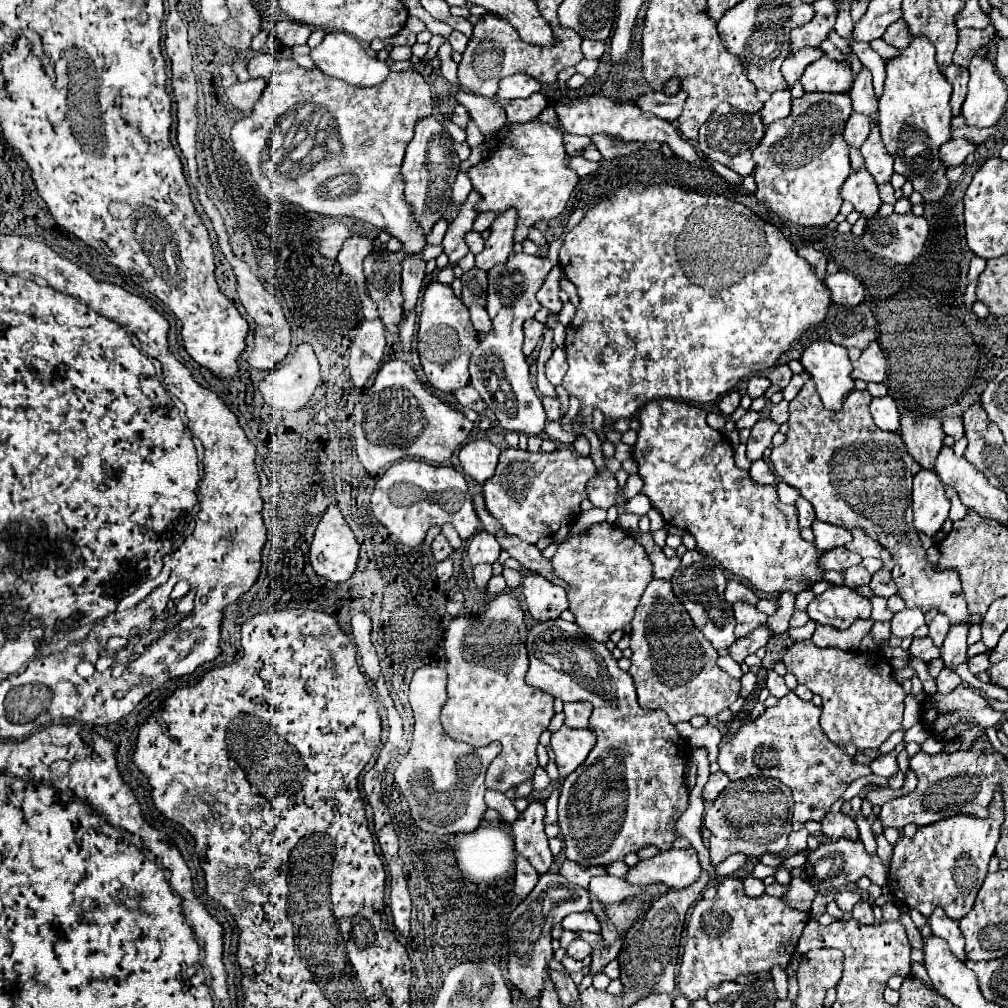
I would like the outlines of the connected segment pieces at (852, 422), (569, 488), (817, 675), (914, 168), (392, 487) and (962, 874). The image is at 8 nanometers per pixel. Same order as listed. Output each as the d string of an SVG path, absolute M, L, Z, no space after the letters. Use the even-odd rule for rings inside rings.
M810 378L789 403L791 417L787 421L787 441L781 447L773 447L771 453L775 473L781 481L799 489L815 507L819 521L841 525L849 531L863 529L893 555L893 581L899 587L897 595L907 607L919 607L925 613L939 609L953 625L961 621L981 623L977 615L967 615L959 575L953 569L937 569L937 565L927 559L927 551L913 527L913 457L907 453L907 447L897 433L879 431L879 427L875 427L867 409L871 400L868 390L855 389L840 411L827 411ZM859 443L863 443L863 451L859 451Z
M507 449L499 457L495 475L483 485L485 505L509 535L517 535L527 543L537 543L541 537L551 537L559 527L571 523L579 513L581 501L587 499L585 487L595 473L597 467L591 457L583 457L573 449L553 453Z
M799 641L787 649L783 663L799 683L823 699L821 729L835 745L853 743L861 751L879 749L901 727L905 691L893 679L893 667L881 653L819 649L813 641Z
M911 37L911 45L907 49L901 49L899 53L901 53L899 57L889 59L885 63L887 81L883 97L879 99L881 139L887 153L895 159L895 173L901 173L907 181L913 183L913 189L921 193L923 203L939 203L949 191L949 181L945 177L947 167L939 159L939 147L951 139L951 107L949 107L951 83L939 71L935 61L935 47L927 39Z
M415 459L407 461L407 469L405 469L405 461L393 463L377 479L373 495L371 495L371 511L381 523L383 519L389 519L385 521L385 527L389 529L389 533L409 547L421 545L431 525L451 523L463 541L473 537L473 533L479 531L481 527L475 515L471 497L467 493L465 477L453 467L435 467Z
M995 795L991 803L991 815L987 819L971 819L967 815L955 815L951 819L943 819L931 827L919 827L917 835L913 839L901 837L893 849L893 859L889 865L889 889L891 893L909 909L917 909L923 917L931 917L935 907L941 907L947 917L953 921L963 919L973 903L975 897L985 881L987 875L987 863L995 853L995 845L999 841L999 827L1003 823L1003 807L999 795Z

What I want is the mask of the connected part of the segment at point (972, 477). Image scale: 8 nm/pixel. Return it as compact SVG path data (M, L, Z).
M941 447L935 461L935 473L945 485L957 491L965 507L1007 523L1007 497L1003 491L993 487L983 473L975 471L965 457L957 457L951 447Z

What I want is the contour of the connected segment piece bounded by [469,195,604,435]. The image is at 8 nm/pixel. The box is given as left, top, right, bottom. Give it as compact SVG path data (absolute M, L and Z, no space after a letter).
M603 195L591 199L585 207L572 213L567 225L563 229L561 236L555 241L549 243L549 257L537 257L525 255L525 253L511 253L507 263L495 265L489 269L487 279L487 303L485 309L491 317L491 333L481 337L479 347L471 353L469 361L469 375L471 375L471 385L479 391L483 401L487 403L487 409L491 409L501 423L503 429L507 431L517 431L525 435L539 435L545 429L545 411L541 405L541 399L535 393L529 377L529 365L527 359L521 351L523 347L523 323L541 309L541 303L537 301L537 291L545 283L549 271L553 265L557 265L559 249L563 244L563 237L567 231L570 231L579 223L583 215L587 212L590 205L599 203Z

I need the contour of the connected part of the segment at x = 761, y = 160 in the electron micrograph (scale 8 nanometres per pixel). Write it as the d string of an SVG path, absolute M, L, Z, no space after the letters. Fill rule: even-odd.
M805 93L801 99L793 101L793 111L787 119L775 121L767 127L767 135L763 137L763 143L755 149L755 183L757 193L755 197L763 201L773 213L781 217L791 217L787 221L803 227L823 227L829 225L841 205L841 183L851 175L849 165L849 145L843 139L843 125L853 113L849 95L831 95L831 93Z

